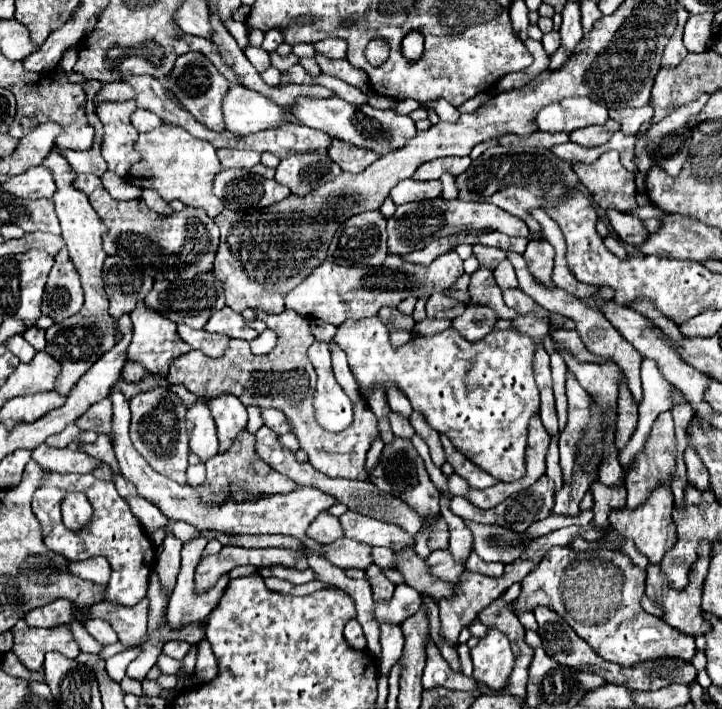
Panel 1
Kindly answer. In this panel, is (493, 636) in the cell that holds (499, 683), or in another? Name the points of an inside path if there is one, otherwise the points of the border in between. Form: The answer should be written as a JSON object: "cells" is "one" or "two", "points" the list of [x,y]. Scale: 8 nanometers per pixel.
{"cells":"one","points":[[495,660]]}

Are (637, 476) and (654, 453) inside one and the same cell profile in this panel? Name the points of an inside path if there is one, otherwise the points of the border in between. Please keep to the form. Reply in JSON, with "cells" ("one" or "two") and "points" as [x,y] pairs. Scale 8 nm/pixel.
{"cells":"one","points":[[652,469]]}

